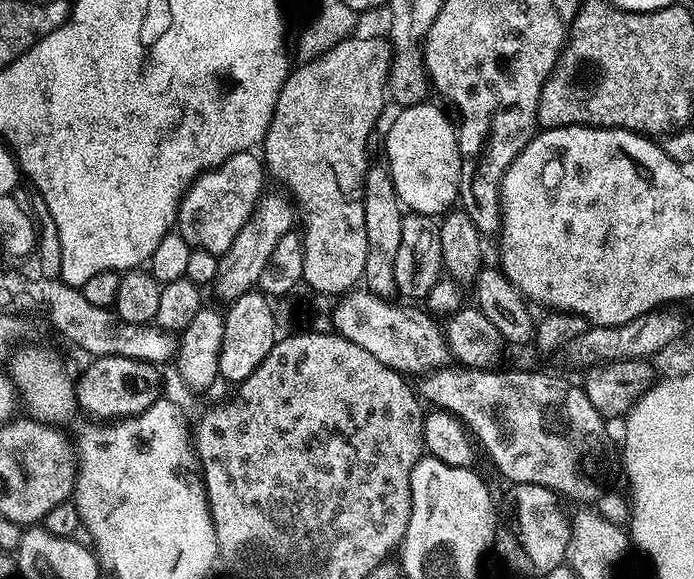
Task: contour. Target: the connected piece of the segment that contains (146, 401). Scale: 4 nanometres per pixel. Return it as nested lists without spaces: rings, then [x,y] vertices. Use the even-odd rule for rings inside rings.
[[[97,356],[92,365],[75,381],[76,402],[79,411],[97,416],[100,422],[117,422],[145,412],[156,400],[161,399],[161,369],[146,361],[118,356]]]

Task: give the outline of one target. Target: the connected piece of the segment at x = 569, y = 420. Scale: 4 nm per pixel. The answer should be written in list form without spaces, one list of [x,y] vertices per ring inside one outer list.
[[[450,367],[433,368],[423,373],[415,381],[415,391],[425,405],[456,416],[474,437],[475,443],[484,447],[485,454],[508,479],[506,481],[513,485],[537,484],[561,497],[584,500],[580,502],[596,500],[596,451],[604,436],[606,420],[594,410],[579,383],[571,384],[566,377],[555,376],[552,372],[492,372],[496,370]]]

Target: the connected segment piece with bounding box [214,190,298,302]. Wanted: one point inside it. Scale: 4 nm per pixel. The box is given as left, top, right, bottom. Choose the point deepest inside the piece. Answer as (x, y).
(240, 270)

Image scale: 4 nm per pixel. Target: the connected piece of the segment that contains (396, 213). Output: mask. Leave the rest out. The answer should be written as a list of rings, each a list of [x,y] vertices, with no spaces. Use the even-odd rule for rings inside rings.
[[[372,162],[368,165],[368,172],[364,175],[364,213],[366,214],[366,266],[364,267],[363,287],[380,297],[395,297],[397,291],[394,282],[394,258],[398,258],[398,245],[402,242],[402,222],[406,212],[395,192],[387,163]]]

